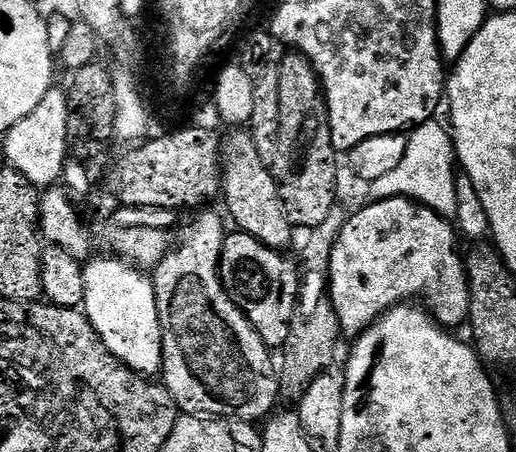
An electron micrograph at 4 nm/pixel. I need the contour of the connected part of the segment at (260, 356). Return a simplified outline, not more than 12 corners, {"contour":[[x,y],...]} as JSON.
{"contour":[[205,211],[151,272],[186,416],[264,421],[278,369]]}

